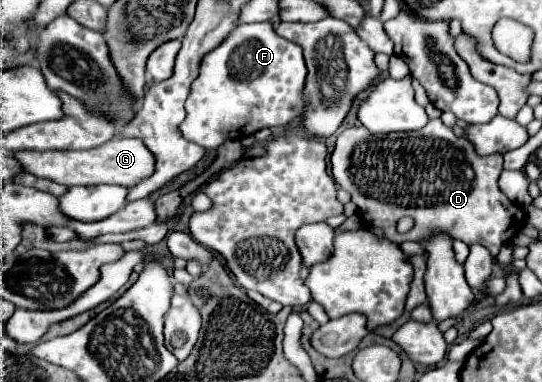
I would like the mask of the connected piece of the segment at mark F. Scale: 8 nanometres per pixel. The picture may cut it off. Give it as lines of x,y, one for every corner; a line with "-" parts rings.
270,22
240,24
220,48
214,48
200,66
200,76
194,80
190,96
186,100
186,120
180,124
180,132
186,140
200,144
206,150
216,150
226,140
240,140
262,128
286,126
294,118
304,114
306,102
302,98
302,88
306,82
306,64
302,58
302,48
294,42
278,36

